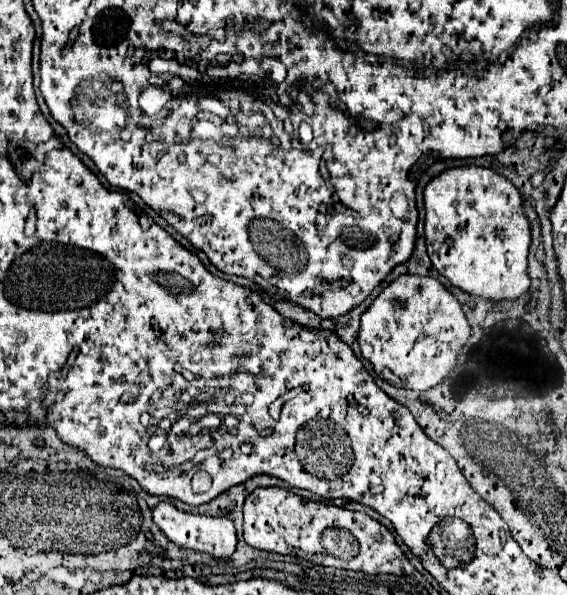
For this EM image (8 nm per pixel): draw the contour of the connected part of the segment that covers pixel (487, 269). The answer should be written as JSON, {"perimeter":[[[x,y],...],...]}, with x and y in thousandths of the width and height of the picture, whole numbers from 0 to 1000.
{"perimeter":[[[795,282],[750,313],[750,400],[757,434],[767,434],[767,454],[824,494],[855,504],[908,504],[937,481],[929,461],[937,376],[922,356],[919,326],[905,306],[862,282]]]}

